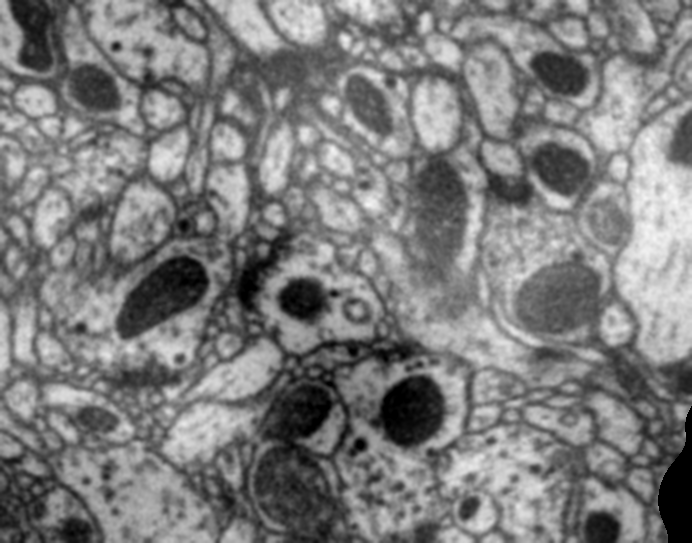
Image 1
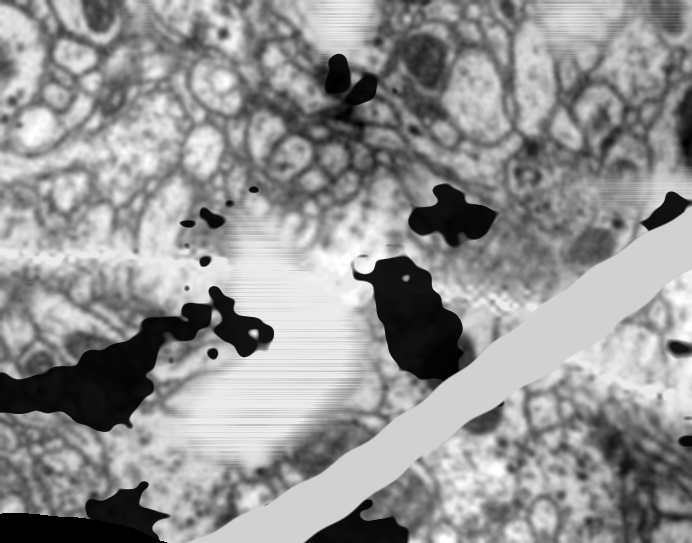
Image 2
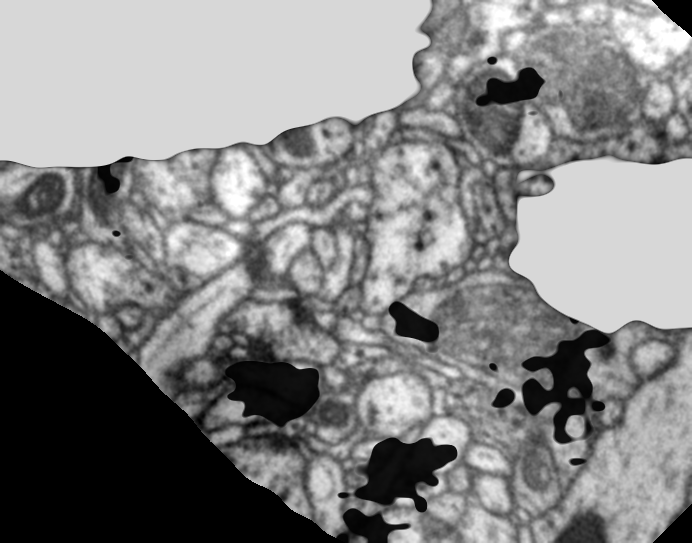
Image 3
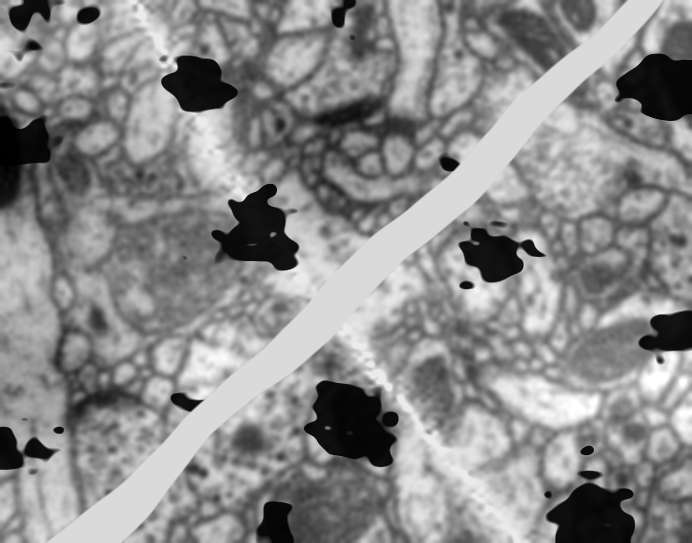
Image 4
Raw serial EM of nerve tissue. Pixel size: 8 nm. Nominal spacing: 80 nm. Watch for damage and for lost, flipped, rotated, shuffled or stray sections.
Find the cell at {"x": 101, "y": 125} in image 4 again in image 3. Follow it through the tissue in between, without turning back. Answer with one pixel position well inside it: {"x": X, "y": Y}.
{"x": 481, "y": 455}

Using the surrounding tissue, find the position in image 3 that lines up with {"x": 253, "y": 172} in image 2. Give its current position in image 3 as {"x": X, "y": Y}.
{"x": 291, "y": 223}

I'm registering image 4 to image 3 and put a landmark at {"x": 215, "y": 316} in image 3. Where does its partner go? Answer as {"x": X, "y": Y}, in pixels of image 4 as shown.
{"x": 407, "y": 44}

